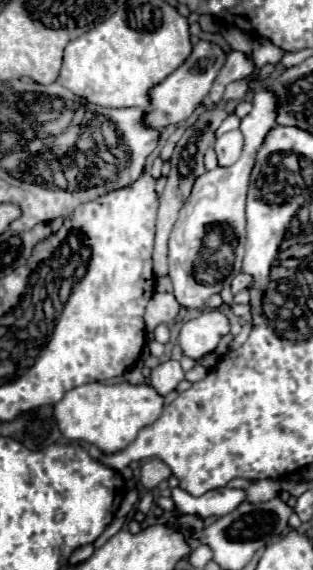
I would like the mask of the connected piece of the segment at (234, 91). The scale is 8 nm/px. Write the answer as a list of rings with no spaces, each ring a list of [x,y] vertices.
[[[243,79],[243,81],[235,81],[235,83],[229,83],[225,87],[225,93],[223,93],[223,101],[231,101],[231,99],[237,99],[241,101],[245,97],[245,93],[249,91],[249,83]]]

